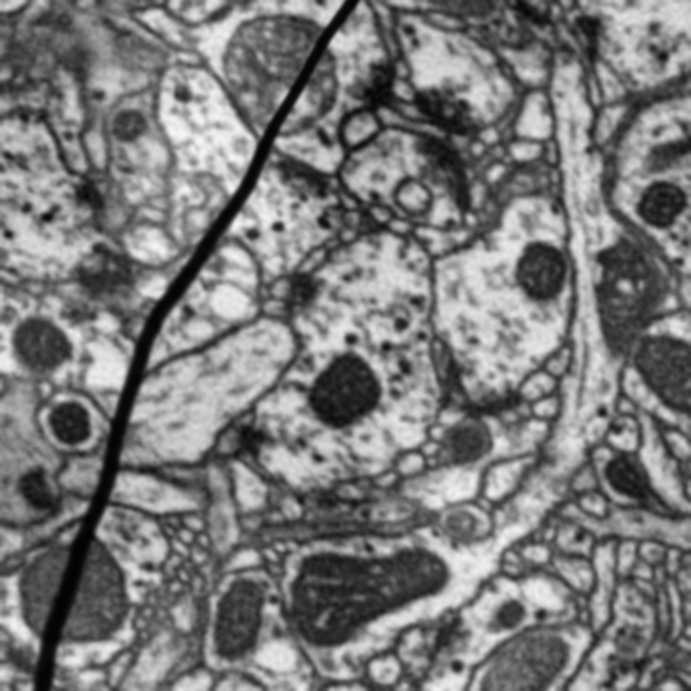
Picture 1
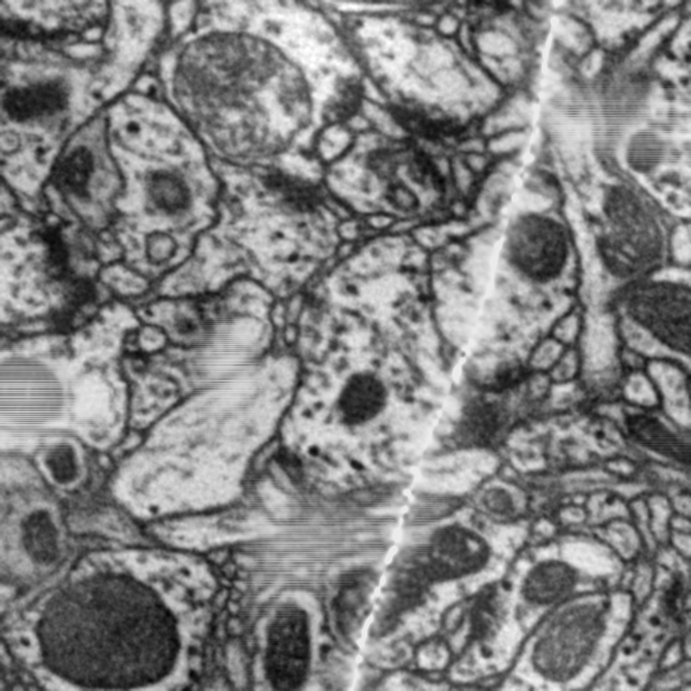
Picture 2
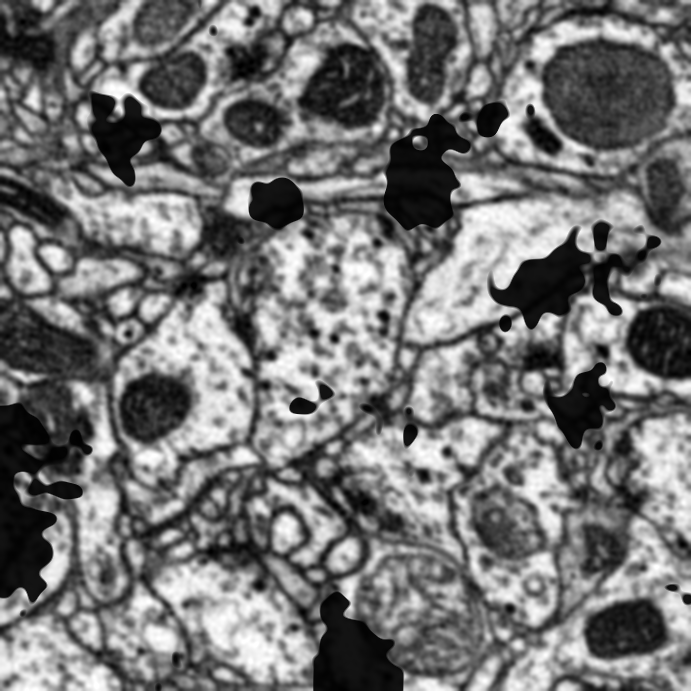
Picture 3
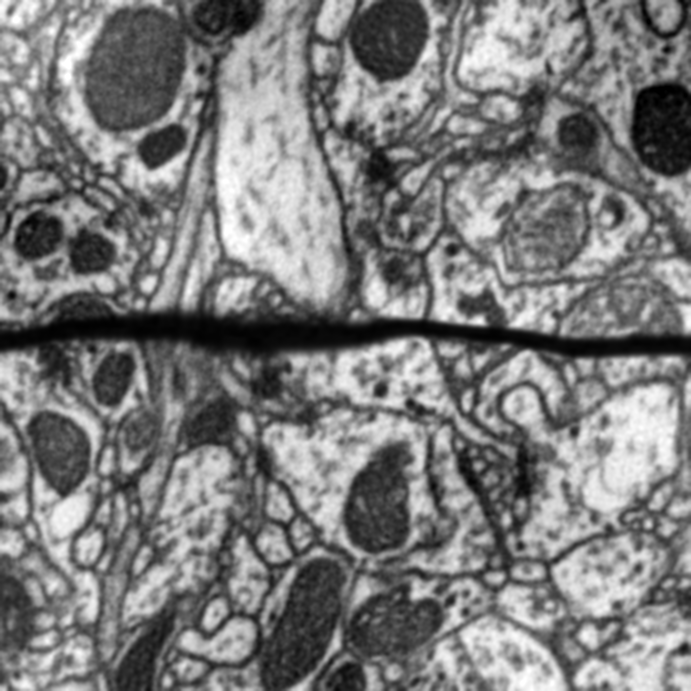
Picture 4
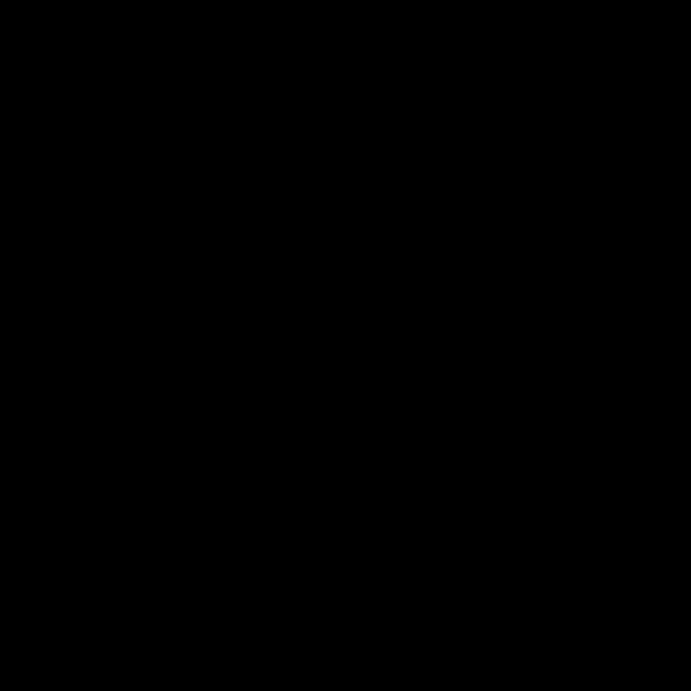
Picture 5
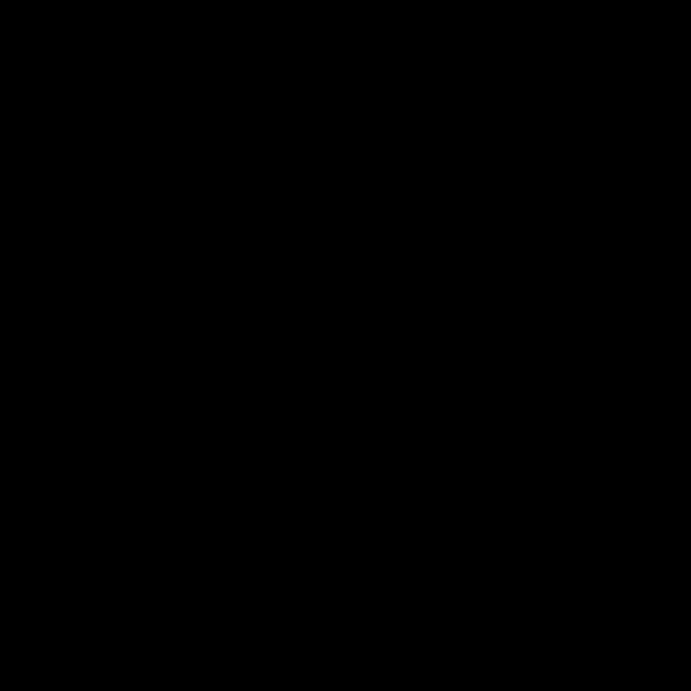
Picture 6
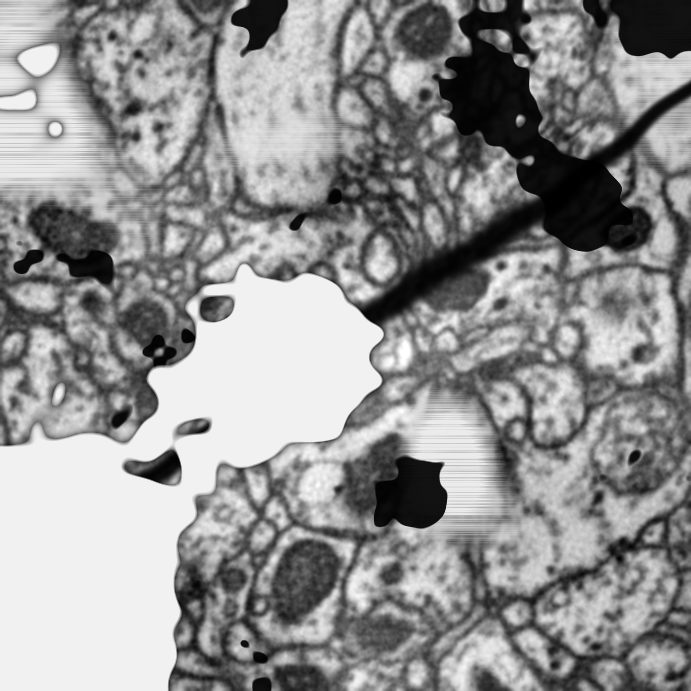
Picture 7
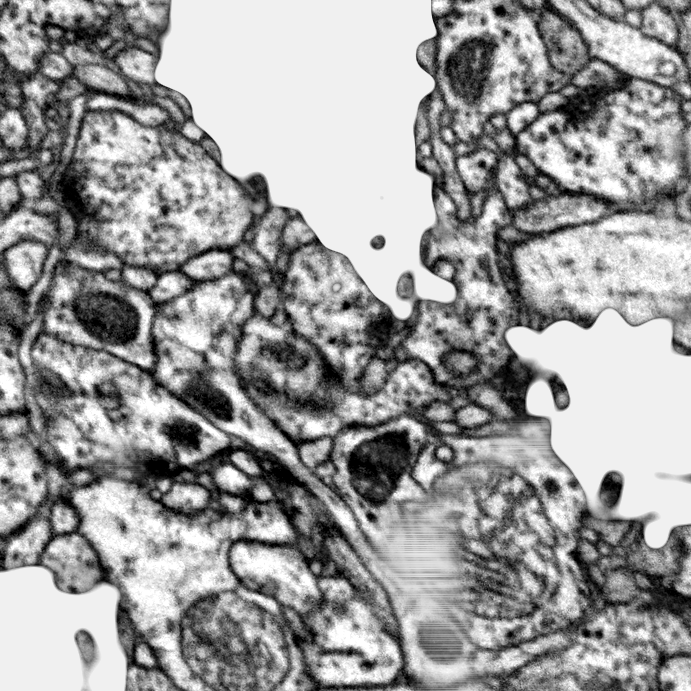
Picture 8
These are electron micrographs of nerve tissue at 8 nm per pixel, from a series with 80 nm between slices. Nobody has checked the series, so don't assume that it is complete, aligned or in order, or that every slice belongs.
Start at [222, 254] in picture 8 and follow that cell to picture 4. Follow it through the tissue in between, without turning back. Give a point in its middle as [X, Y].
[277, 505]

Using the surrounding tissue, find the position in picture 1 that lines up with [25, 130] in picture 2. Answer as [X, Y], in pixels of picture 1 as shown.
[72, 85]

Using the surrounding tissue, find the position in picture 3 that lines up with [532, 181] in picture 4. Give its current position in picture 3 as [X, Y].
[553, 506]

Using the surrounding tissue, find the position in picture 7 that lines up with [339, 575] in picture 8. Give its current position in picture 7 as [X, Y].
[561, 329]

